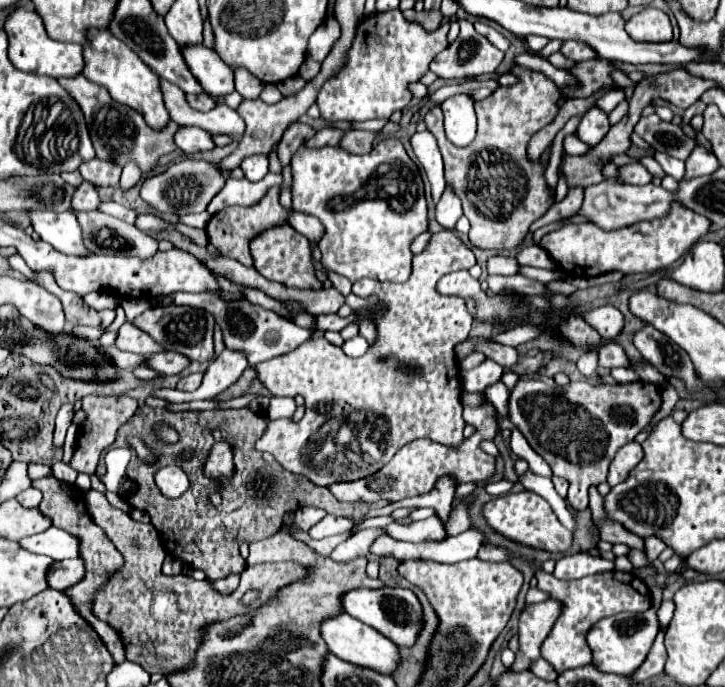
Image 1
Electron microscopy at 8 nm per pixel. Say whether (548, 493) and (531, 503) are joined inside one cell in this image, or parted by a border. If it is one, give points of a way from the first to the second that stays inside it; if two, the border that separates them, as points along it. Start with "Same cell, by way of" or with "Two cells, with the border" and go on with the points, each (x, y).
Two cells, with the border (526, 491), (534, 492), (534, 494), (544, 498), (556, 513), (558, 520), (569, 531), (572, 531)

